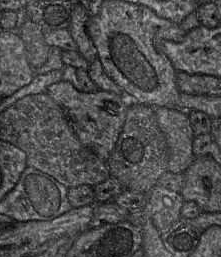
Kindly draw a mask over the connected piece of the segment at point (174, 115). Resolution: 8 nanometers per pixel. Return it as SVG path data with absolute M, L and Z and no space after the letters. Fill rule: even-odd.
M153 107L169 148L168 171L184 173L193 163L193 139L195 137L186 110Z

